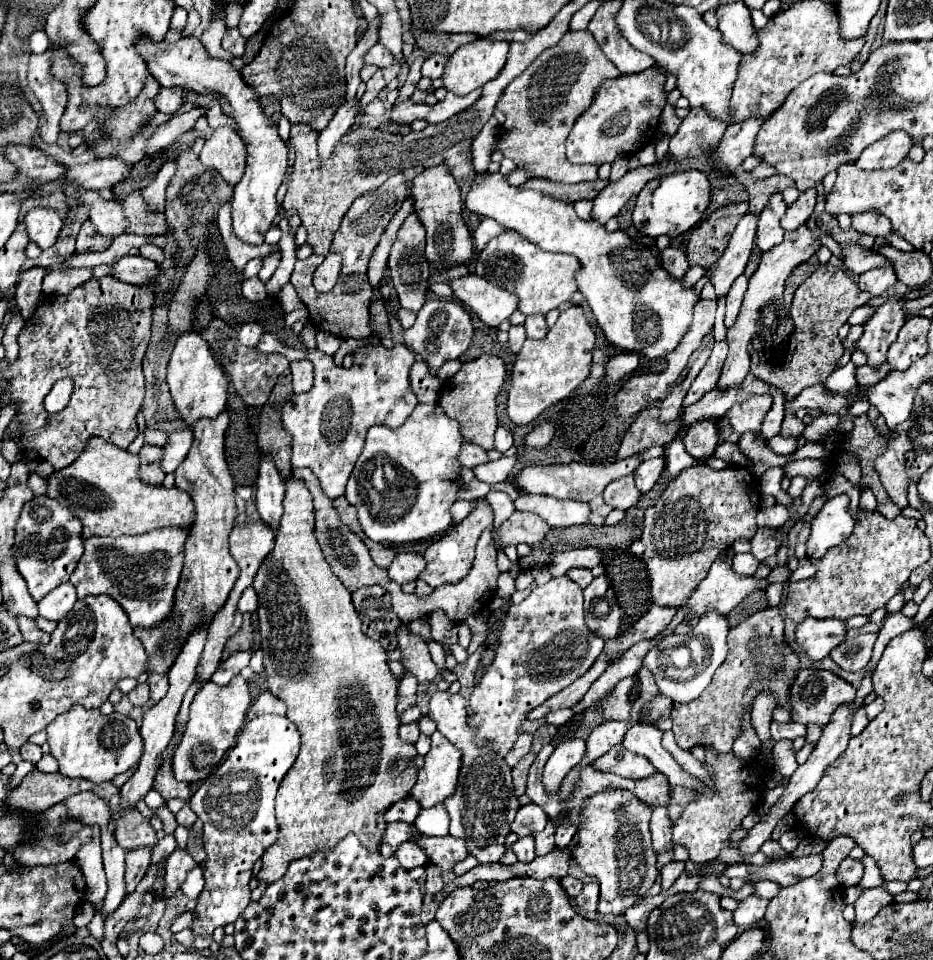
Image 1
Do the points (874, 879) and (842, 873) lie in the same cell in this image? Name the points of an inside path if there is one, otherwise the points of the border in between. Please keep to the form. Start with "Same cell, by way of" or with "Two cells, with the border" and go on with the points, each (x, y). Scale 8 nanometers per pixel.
Two cells, with the border (859, 885), (861, 883), (861, 880), (863, 879), (864, 874), (864, 866), (862, 861)

